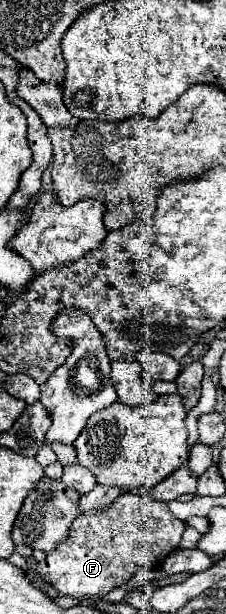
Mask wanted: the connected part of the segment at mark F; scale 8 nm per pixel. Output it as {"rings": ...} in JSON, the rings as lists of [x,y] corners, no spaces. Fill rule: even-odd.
{"rings":[[[124,492],[106,510],[76,518],[68,538],[46,560],[38,562],[38,576],[50,582],[62,596],[104,598],[136,572],[160,568],[164,558],[178,548],[182,532],[184,522],[170,514],[166,502],[156,502],[148,494]]]}

